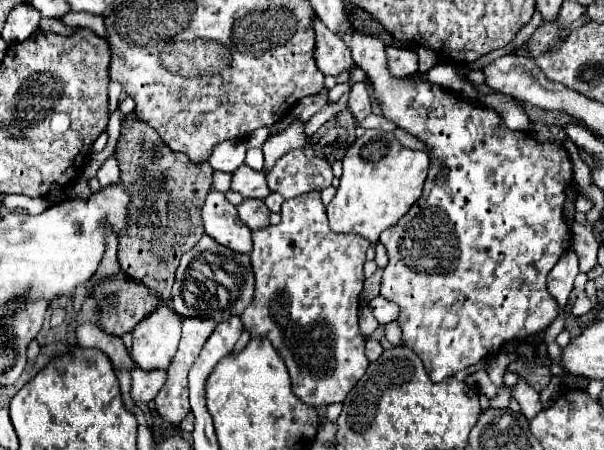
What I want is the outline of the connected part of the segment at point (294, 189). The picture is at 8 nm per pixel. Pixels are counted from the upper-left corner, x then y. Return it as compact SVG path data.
M311 148L289 150L283 154L271 170L265 170L267 186L271 192L279 192L283 198L293 198L311 190L323 190L331 186L331 164L313 154Z

